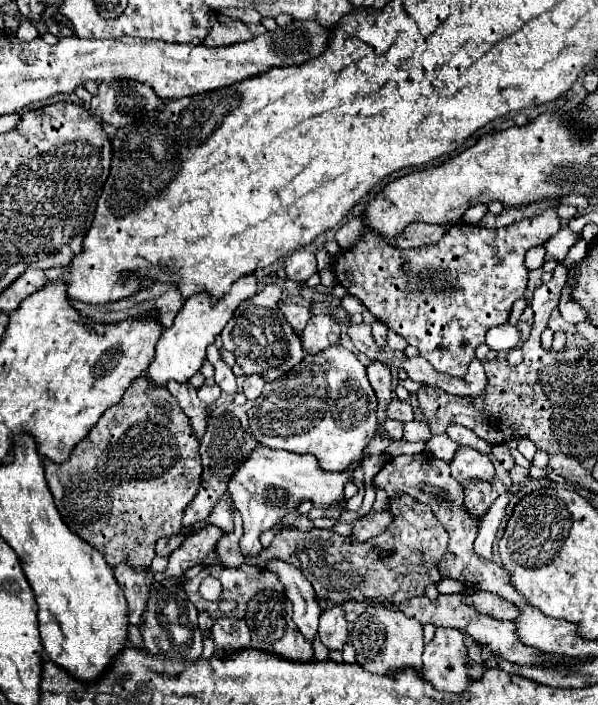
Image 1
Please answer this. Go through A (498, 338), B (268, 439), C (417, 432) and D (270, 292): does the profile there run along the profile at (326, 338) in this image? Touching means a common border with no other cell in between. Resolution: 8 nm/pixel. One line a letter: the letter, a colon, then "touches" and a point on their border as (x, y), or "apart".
A: apart
B: touches (323, 350)
C: apart
D: touches (301, 346)

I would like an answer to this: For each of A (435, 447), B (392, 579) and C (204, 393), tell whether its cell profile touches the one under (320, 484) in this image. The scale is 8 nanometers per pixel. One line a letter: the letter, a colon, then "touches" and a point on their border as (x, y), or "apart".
A: apart
B: touches (255, 554)
C: apart

